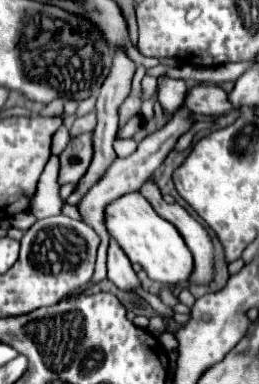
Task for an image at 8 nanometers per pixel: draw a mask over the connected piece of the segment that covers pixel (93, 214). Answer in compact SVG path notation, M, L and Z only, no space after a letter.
M180 107L180 109L172 115L172 119L170 119L162 129L158 129L158 131L150 133L148 137L144 137L144 139L138 143L138 149L136 149L130 157L126 157L126 159L116 159L114 165L110 165L110 169L106 171L106 175L104 175L104 177L88 191L88 195L80 201L78 209L80 209L82 217L84 217L84 221L86 221L88 225L92 225L92 227L96 229L96 233L100 235L100 239L102 239L102 243L100 243L100 247L98 247L96 273L94 273L94 279L92 279L92 283L90 283L88 287L96 285L98 281L102 281L102 279L106 277L106 243L108 243L108 231L106 231L106 227L104 227L102 221L100 221L100 217L104 215L104 207L106 207L110 201L114 201L114 199L118 199L118 197L122 197L122 195L126 195L126 193L130 193L130 191L138 191L138 189L142 187L142 183L164 163L164 159L168 157L168 153L174 149L176 139L180 139L186 131L190 131L190 129L194 127L194 123L196 123L196 121L194 121L192 113L190 113L188 109L184 109L184 107Z

